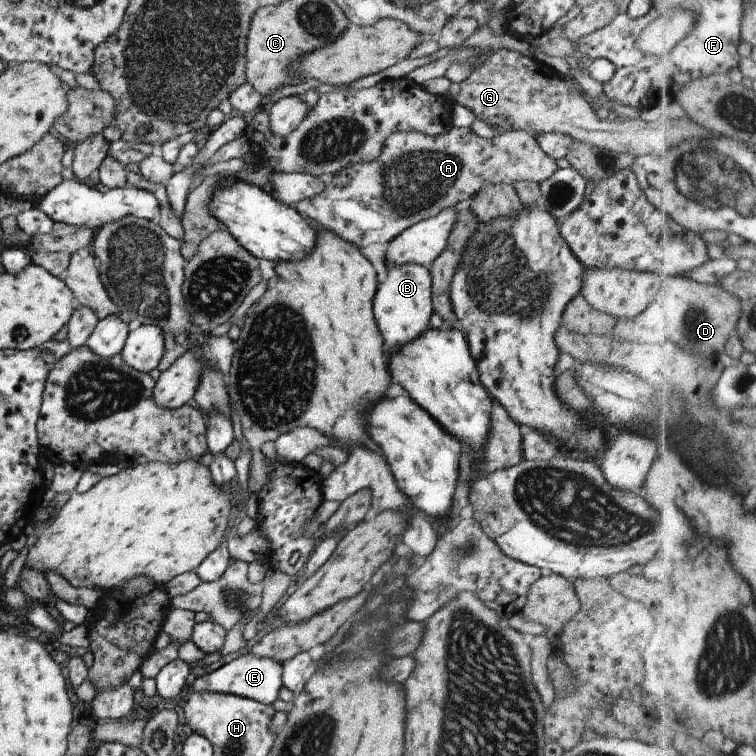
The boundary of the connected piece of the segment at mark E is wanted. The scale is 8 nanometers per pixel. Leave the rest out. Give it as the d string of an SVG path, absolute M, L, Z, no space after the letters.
M247 653L224 664L217 670L197 678L193 683L194 692L214 692L234 694L260 702L260 704L271 705L278 699L281 688L284 687L282 680L284 664L276 662L272 658L256 656Z

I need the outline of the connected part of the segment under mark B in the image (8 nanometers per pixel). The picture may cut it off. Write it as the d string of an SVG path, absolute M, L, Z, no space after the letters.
M413 263L394 266L388 272L388 278L377 284L376 300L374 300L374 316L376 324L384 336L386 352L398 350L406 346L426 330L430 330L430 319L434 312L431 296L431 275L427 267Z

